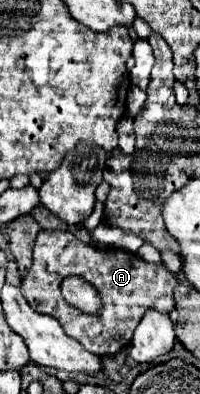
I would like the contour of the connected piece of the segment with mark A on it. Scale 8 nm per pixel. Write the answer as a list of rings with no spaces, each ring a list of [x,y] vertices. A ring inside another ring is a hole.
[[[39,231],[33,243],[33,265],[21,283],[21,295],[31,303],[35,311],[43,315],[55,317],[65,333],[77,339],[87,351],[103,357],[115,355],[129,347],[135,327],[139,319],[149,309],[157,309],[159,313],[171,313],[175,307],[173,289],[179,281],[173,273],[165,269],[165,265],[155,265],[143,261],[139,255],[115,249],[103,251],[93,245],[85,245],[69,231]],[[69,275],[77,275],[89,281],[101,295],[101,309],[99,313],[87,314],[71,306],[61,295],[61,281]],[[103,353],[103,355],[101,355]]]

